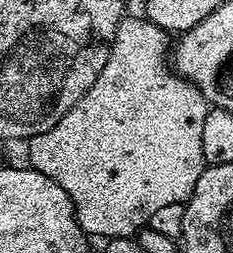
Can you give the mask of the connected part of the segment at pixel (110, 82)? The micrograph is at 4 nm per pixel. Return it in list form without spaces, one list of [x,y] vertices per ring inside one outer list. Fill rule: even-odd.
[[[123,18],[118,24],[114,39],[109,41],[110,53],[107,54],[102,69],[100,67],[97,69],[92,86],[82,95],[80,102],[76,102],[76,106],[72,106],[72,110],[68,110],[68,114],[64,114],[64,118],[60,118],[60,122],[56,122],[56,126],[52,126],[52,130],[44,130],[44,134],[31,136],[28,141],[28,147],[30,147],[29,167],[36,169],[37,172],[48,178],[52,178],[52,182],[56,182],[56,186],[60,186],[60,190],[64,190],[68,194],[68,198],[72,198],[72,206],[76,210],[78,224],[86,231],[87,237],[134,236],[139,230],[149,225],[152,214],[156,214],[156,210],[161,210],[163,206],[186,204],[193,194],[196,182],[199,181],[202,172],[207,168],[204,158],[203,135],[204,118],[208,111],[208,105],[196,85],[174,71],[171,61],[168,59],[172,44],[171,41],[166,40],[169,40],[167,32],[160,26],[156,26],[151,20]]]

